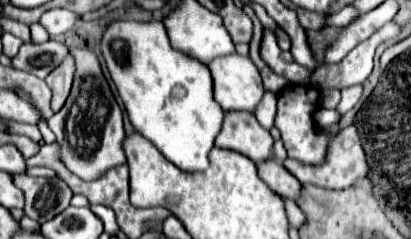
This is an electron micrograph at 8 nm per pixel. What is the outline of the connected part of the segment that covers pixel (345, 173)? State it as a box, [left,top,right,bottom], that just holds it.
[283,127,367,189]

